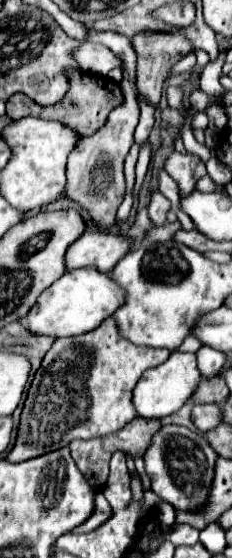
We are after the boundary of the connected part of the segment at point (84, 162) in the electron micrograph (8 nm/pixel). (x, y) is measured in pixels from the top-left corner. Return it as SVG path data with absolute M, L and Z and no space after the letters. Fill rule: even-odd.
M87 27L87 41L101 43L101 45L109 47L115 55L121 57L123 65L127 65L127 73L125 73L123 83L121 83L125 103L111 111L107 125L103 129L99 129L99 133L81 139L75 153L71 153L69 163L67 163L67 197L77 201L81 207L85 207L101 227L109 227L115 223L117 207L121 205L121 201L125 197L123 161L125 161L125 155L129 153L129 149L133 145L133 133L135 133L135 127L139 123L139 105L135 99L135 61L137 61L137 55L135 55L135 49L131 47L131 41L127 37L115 33L115 31L95 31L95 29Z

